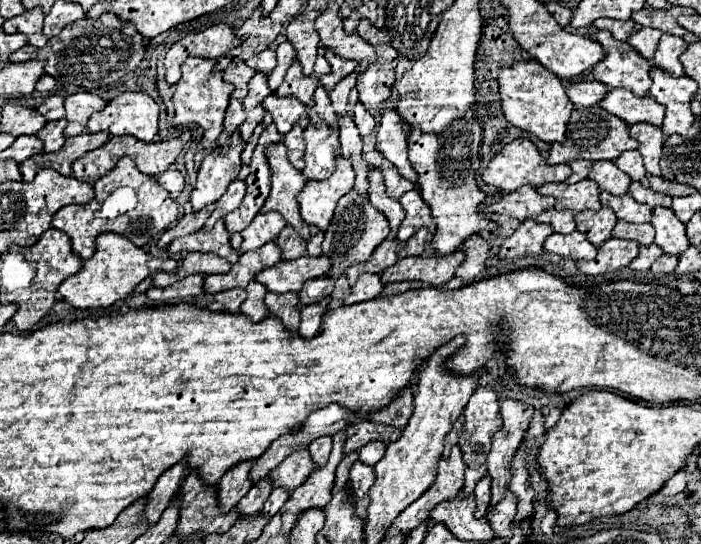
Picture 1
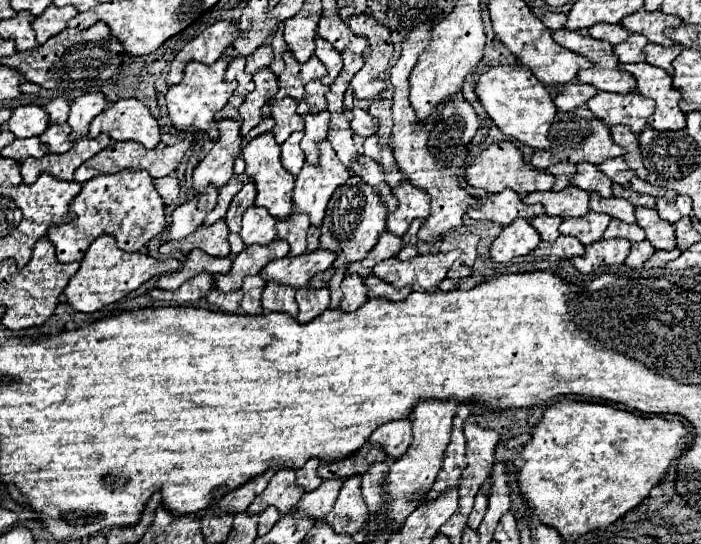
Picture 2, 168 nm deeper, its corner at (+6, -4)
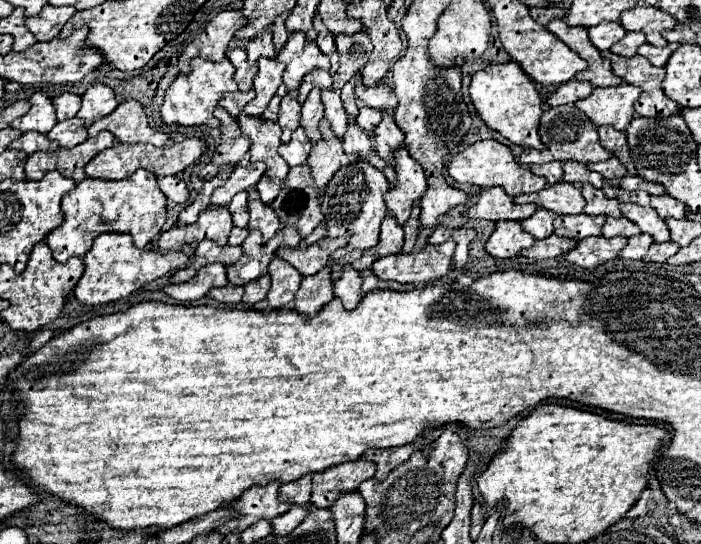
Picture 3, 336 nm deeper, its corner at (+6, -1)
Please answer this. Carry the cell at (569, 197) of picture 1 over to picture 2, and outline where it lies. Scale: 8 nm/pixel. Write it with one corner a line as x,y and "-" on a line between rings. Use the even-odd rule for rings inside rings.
574,185
566,187
564,191
536,191
524,195
524,203
542,203
548,215
558,215
562,219
566,217
582,217
586,215
588,209
588,199
590,193
584,189
578,189

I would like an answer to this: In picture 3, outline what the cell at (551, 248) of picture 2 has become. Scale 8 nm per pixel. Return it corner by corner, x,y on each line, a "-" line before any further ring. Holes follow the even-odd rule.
548,236
544,240
536,240
530,248
522,250
520,256
532,258
532,260
546,260
546,258
556,258
562,256
566,252
570,252
572,248
576,248
576,240
572,238
560,238
560,236

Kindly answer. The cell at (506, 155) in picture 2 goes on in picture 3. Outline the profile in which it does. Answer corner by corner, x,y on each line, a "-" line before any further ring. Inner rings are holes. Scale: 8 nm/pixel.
496,140
474,142
466,150
458,152
456,156
452,156
452,160
448,164
448,174
456,182
468,182
468,184
476,184
476,186
500,186
508,196
530,194
530,192
542,190
546,186
546,182
542,180
542,176
536,176
530,170
522,168
516,162
516,158
512,156
510,148
504,146
504,144
500,144
500,142
496,142

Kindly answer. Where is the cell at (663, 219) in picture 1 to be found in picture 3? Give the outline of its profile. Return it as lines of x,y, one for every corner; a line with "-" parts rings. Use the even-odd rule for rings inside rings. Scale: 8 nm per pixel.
620,204
620,210
622,210
622,216
626,216
634,224
638,224
638,228
644,234
650,234
654,238
654,242
668,242
670,240
668,226
656,214
654,208
650,208
650,206
638,206
638,204

